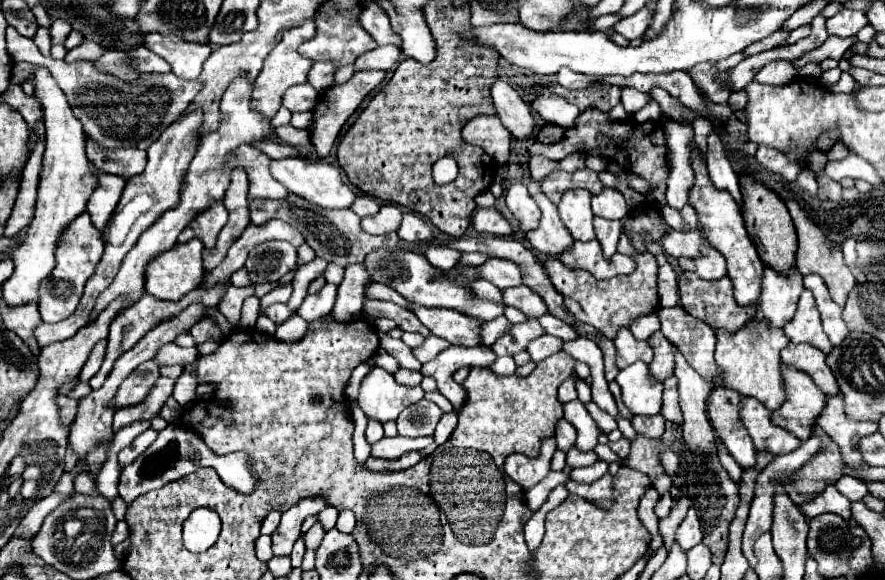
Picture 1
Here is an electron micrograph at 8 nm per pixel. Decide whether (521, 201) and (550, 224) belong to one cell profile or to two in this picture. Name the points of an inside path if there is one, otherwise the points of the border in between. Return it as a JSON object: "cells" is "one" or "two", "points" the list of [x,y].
{"cells":"two","points":[[524,237],[539,227],[542,216],[539,205],[529,192],[527,182]]}

